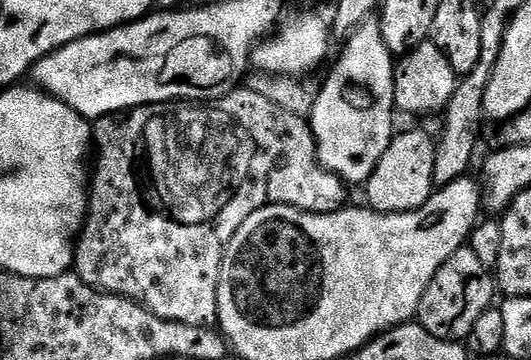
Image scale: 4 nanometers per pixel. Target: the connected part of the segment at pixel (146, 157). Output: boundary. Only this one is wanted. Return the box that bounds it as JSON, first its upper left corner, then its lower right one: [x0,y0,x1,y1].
[74,88,349,327]

